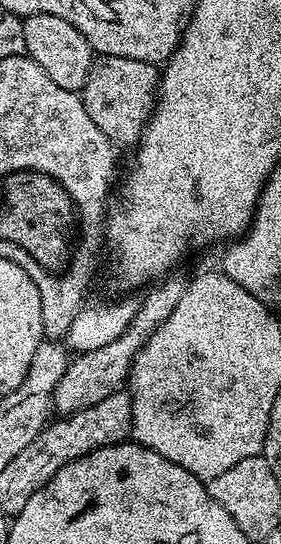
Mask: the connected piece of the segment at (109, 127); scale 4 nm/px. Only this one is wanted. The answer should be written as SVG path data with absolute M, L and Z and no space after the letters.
M97 56L86 75L80 98L86 109L86 115L106 135L113 146L135 146L140 140L152 109L156 105L158 88L158 69L151 61L126 59L125 57Z

